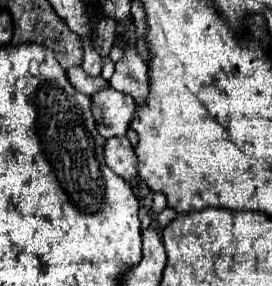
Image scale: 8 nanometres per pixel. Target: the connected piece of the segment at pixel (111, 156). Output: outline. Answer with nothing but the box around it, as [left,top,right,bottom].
[104,136,138,180]

